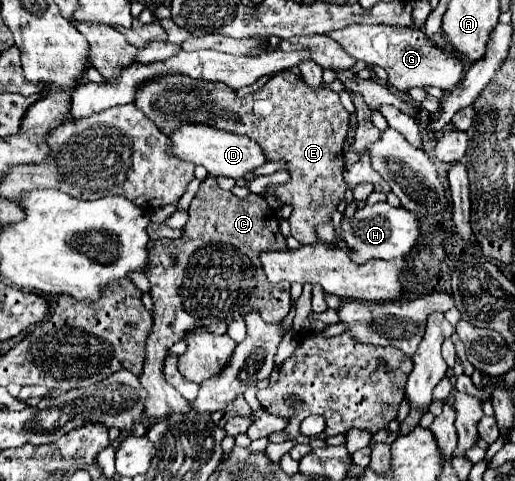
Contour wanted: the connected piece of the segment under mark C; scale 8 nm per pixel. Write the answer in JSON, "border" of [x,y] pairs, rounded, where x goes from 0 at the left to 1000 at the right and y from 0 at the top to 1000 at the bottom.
{"border":[[[402,368],[371,418],[355,493],[344,501],[305,497],[293,505],[285,580],[293,588],[301,642],[297,680],[285,705],[285,751],[270,784],[289,821],[282,838],[285,867],[324,871],[336,859],[371,854],[371,842],[317,784],[317,746],[324,726],[363,688],[425,667],[449,672],[456,663],[472,663],[476,647],[491,642],[507,647],[511,663],[522,672],[546,667],[561,651],[563,590],[522,588],[503,543],[507,526],[518,522],[561,522],[553,493],[542,480],[538,443],[522,435],[507,405],[464,414],[437,401],[421,385],[417,368]]]}

